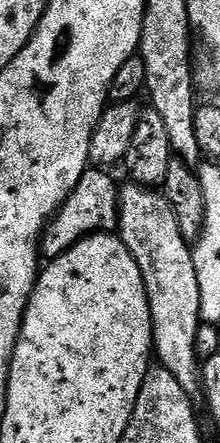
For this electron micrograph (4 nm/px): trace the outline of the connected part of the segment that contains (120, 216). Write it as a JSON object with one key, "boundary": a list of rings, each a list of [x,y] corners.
{"boundary":[[[122,184],[117,195],[116,232],[127,247],[127,251],[131,251],[135,263],[139,263],[139,271],[143,275],[143,283],[151,307],[153,353],[156,360],[164,369],[171,371],[175,379],[179,379],[179,387],[183,387],[183,391],[187,391],[189,397],[200,398],[203,393],[202,366],[199,364],[195,347],[195,334],[203,324],[199,311],[199,278],[195,276],[190,242],[183,239],[183,231],[179,231],[179,223],[175,223],[175,211],[171,211],[171,203],[167,203],[164,192],[149,189],[146,185]]]}

